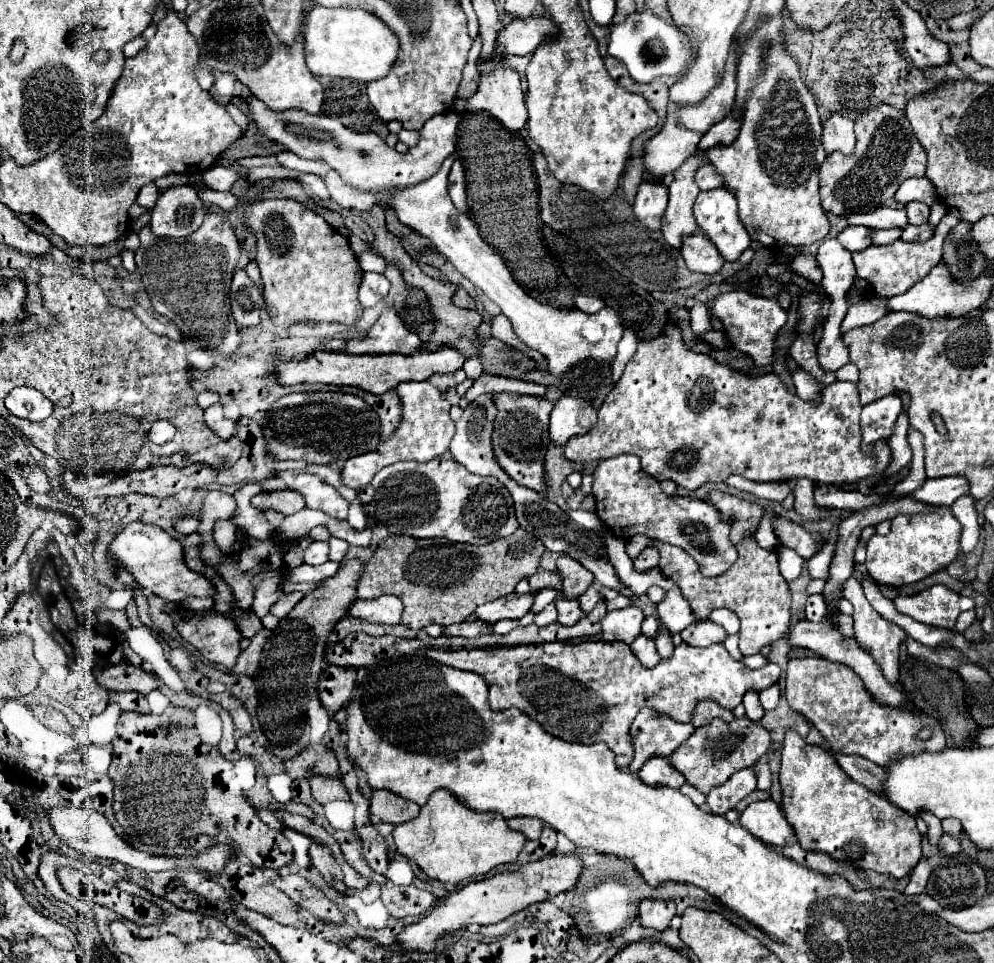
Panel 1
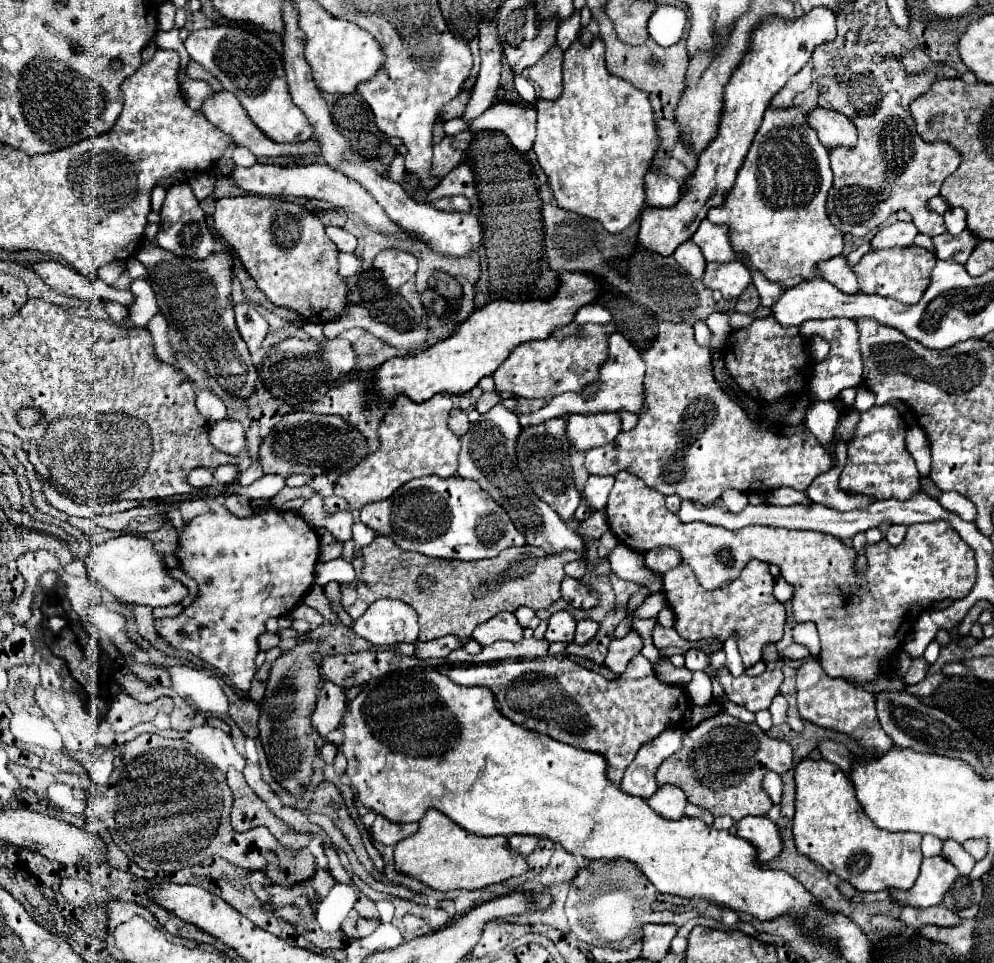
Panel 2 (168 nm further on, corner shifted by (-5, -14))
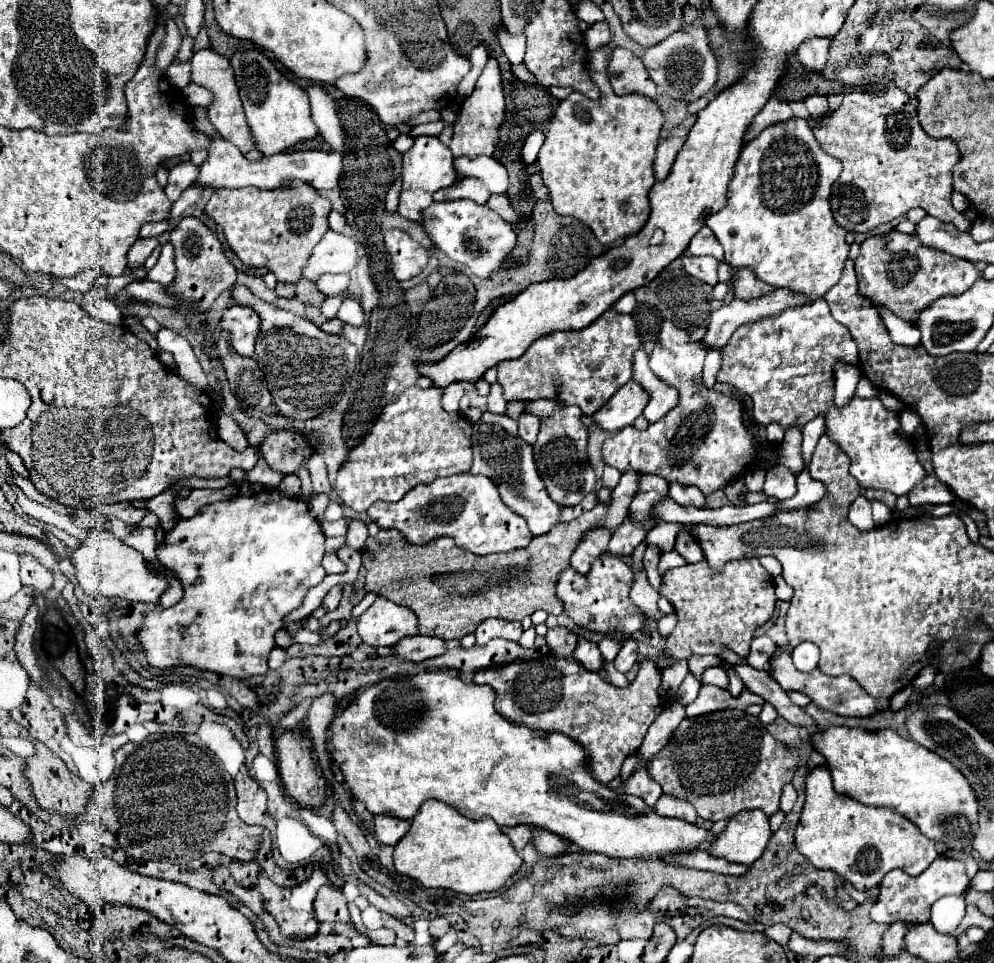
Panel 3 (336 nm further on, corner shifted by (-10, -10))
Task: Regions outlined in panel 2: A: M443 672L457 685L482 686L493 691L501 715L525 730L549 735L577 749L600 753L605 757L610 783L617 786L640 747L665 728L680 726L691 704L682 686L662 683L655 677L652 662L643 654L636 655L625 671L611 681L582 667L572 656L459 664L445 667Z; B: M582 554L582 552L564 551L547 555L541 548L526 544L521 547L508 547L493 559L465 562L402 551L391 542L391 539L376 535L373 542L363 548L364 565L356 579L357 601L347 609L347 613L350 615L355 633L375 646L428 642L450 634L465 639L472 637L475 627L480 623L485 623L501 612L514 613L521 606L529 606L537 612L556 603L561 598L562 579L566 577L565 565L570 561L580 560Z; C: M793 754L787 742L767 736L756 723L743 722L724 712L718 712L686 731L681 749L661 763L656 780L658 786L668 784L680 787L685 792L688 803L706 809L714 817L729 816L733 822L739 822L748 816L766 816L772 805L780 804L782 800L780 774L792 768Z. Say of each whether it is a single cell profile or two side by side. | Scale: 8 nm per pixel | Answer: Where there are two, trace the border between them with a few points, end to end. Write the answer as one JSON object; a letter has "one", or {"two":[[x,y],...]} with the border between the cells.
{"A":"one","B":{"two":[[352,622],[375,600],[381,598],[402,600],[416,613],[418,641]]},"C":{"two":[[779,774],[775,771],[769,771],[761,782],[763,792],[774,803]]}}

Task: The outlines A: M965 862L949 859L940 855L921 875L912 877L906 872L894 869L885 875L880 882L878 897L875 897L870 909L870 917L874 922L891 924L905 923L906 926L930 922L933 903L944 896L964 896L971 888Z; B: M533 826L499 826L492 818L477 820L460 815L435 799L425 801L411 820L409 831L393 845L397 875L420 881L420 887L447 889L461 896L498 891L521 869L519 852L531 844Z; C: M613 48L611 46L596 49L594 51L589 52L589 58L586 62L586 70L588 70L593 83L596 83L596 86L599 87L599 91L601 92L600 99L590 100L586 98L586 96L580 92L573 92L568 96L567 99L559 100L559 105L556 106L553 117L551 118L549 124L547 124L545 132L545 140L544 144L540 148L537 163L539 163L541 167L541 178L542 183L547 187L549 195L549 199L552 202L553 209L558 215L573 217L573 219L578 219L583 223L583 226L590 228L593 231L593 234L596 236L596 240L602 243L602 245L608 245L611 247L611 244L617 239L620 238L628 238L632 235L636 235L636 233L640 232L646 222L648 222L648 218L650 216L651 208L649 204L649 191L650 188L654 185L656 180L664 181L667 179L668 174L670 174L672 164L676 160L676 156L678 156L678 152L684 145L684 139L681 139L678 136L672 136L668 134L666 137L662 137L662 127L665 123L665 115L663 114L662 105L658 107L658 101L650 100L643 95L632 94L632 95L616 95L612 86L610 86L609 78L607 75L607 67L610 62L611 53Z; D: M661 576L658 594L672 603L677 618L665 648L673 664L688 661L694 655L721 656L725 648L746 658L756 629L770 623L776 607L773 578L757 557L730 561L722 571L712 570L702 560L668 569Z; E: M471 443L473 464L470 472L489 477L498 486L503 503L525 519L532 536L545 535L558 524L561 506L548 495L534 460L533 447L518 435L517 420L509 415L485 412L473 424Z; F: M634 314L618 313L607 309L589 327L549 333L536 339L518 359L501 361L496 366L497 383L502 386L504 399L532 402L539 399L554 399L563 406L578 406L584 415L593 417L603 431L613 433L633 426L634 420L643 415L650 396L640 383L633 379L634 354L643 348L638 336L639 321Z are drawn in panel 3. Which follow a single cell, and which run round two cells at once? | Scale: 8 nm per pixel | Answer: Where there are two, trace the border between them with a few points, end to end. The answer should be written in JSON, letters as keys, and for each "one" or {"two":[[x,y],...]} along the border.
{"A":"one","B":{"two":[[499,826],[513,848],[518,852]]},"C":{"two":[[662,137],[656,145],[652,163],[652,170],[657,179]]},"D":"one","E":"one","F":{"two":[[632,379],[630,378],[622,384],[593,416]]}}

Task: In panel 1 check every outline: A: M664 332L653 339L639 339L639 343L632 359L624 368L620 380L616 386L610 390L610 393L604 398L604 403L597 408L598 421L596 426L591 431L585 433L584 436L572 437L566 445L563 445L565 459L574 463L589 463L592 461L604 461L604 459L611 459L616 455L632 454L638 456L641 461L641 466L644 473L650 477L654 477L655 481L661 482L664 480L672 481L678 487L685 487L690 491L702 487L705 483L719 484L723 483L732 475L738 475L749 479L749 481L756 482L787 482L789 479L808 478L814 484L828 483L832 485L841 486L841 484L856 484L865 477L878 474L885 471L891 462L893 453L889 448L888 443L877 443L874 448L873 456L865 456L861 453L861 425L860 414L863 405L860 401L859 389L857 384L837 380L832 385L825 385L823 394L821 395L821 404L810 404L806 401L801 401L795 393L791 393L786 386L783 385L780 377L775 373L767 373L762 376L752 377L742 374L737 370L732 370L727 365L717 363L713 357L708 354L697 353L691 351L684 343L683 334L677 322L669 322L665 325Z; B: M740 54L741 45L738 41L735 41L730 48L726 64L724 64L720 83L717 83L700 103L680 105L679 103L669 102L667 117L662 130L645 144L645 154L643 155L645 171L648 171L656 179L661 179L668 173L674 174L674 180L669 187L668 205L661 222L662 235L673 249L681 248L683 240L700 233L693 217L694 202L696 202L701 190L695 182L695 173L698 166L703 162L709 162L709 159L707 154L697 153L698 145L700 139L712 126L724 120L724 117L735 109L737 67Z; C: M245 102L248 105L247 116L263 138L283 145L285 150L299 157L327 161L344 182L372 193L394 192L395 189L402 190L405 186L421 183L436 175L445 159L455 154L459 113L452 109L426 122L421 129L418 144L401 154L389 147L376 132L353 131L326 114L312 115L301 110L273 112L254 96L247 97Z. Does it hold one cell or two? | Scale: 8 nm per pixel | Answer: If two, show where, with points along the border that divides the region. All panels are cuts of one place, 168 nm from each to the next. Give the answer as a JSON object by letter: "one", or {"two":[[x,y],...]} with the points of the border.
{"A":"one","B":{"two":[[696,153],[692,153],[673,173]]},"C":"one"}

